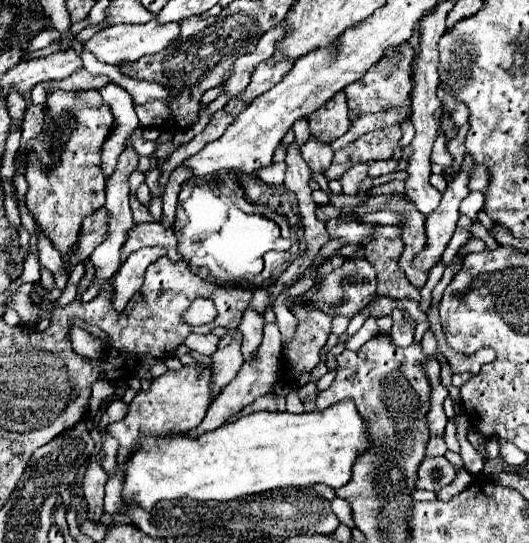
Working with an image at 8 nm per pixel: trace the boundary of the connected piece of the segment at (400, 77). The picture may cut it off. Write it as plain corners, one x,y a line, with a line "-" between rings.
409,43
399,45
401,51
401,61
395,67
389,67
387,61
375,63
359,81
347,85
343,91
347,93
347,103
349,109
359,111
361,115
365,113
377,113
377,111
385,111
389,107
401,107
401,113
409,113
411,109
411,101
409,101
409,93
411,93
411,61
413,61
413,49

